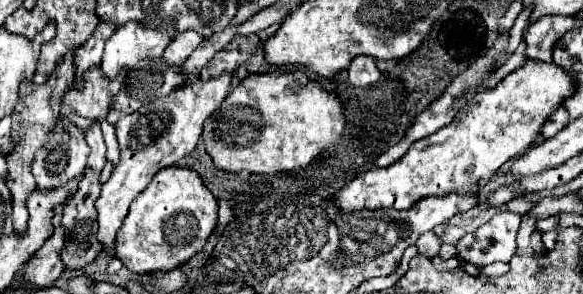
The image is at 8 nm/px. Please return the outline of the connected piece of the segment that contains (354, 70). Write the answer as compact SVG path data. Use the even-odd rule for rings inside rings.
M356 55L348 67L350 83L358 87L368 87L380 79L380 69L376 67L376 61L368 55Z

